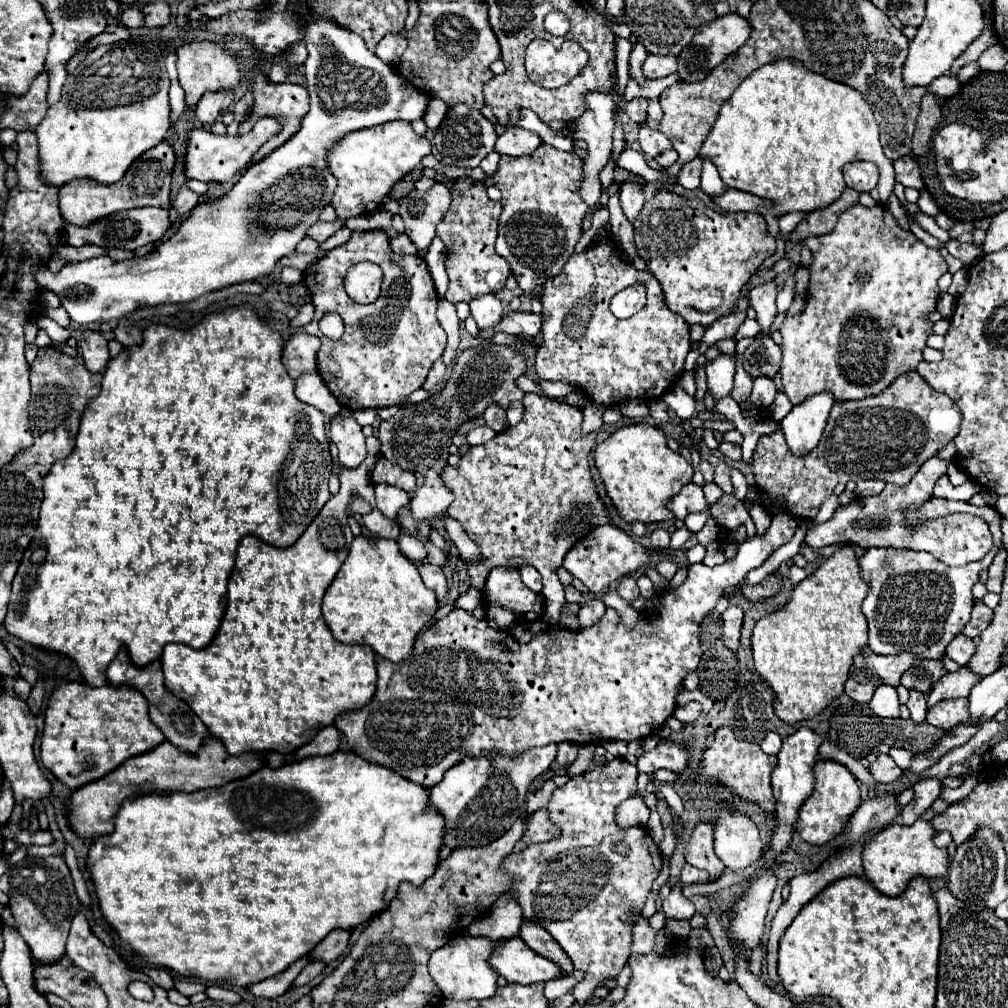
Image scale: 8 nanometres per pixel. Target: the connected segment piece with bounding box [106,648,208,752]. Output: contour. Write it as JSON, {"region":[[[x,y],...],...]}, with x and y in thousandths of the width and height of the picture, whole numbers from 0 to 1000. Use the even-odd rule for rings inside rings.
{"region":[[[119,643],[119,647],[115,649],[115,653],[109,657],[107,665],[105,665],[107,677],[109,679],[125,679],[125,681],[135,681],[139,683],[139,687],[145,690],[147,698],[149,698],[149,710],[151,714],[157,718],[157,722],[163,726],[165,734],[169,734],[173,740],[177,740],[179,744],[185,746],[194,746],[202,734],[202,730],[206,728],[204,720],[200,718],[200,714],[194,710],[194,706],[179,692],[175,692],[165,681],[163,681],[163,671],[161,671],[161,663],[159,657],[153,655],[145,661],[135,661],[125,643]]]}

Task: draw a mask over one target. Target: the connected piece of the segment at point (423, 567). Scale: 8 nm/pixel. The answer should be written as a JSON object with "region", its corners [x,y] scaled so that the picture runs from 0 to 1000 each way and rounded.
{"region":[[[417,560],[415,565],[417,565],[417,571],[419,571],[421,579],[423,579],[427,585],[433,587],[433,591],[435,591],[437,597],[442,597],[444,581],[442,581],[442,573],[440,573],[438,563],[429,562],[429,560]]]}

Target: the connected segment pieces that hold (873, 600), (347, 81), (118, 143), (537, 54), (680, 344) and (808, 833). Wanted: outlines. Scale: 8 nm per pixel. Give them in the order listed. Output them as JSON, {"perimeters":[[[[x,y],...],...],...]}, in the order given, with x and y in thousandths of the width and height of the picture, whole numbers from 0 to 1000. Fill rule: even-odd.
{"perimeters":[[[[923,494],[909,512],[938,512],[946,508],[960,508],[976,514],[984,526],[986,542],[970,558],[944,563],[923,552],[921,548],[889,546],[889,544],[863,544],[855,554],[855,571],[861,579],[861,589],[855,599],[855,607],[861,615],[861,641],[869,649],[895,649],[905,647],[915,653],[935,653],[940,637],[954,627],[960,617],[960,609],[966,601],[964,581],[970,577],[970,567],[980,563],[986,550],[994,544],[994,512],[988,504],[968,504],[960,498]]],[[[313,16],[313,18],[308,18],[308,20],[304,22],[304,36],[302,36],[302,40],[304,40],[304,48],[306,48],[306,58],[304,58],[304,62],[302,62],[302,83],[304,83],[304,89],[306,89],[306,93],[308,93],[308,109],[306,109],[306,113],[300,117],[298,129],[296,129],[288,139],[284,139],[280,145],[276,145],[272,151],[268,151],[268,153],[266,153],[264,157],[260,157],[258,161],[250,163],[250,165],[238,175],[238,179],[230,185],[230,188],[224,190],[222,194],[218,194],[218,196],[200,196],[200,198],[188,208],[187,216],[181,218],[181,222],[179,222],[179,226],[175,228],[175,232],[173,232],[171,236],[167,236],[165,240],[161,240],[157,246],[153,246],[149,252],[139,254],[139,256],[131,256],[131,258],[121,258],[121,260],[111,258],[109,254],[97,254],[97,256],[83,258],[83,260],[77,260],[77,262],[65,262],[65,264],[62,264],[62,268],[60,268],[58,272],[52,272],[48,266],[40,268],[40,272],[36,274],[36,280],[40,282],[42,288],[52,288],[52,290],[58,292],[58,296],[60,296],[62,304],[65,306],[67,313],[71,315],[71,319],[87,321],[87,319],[119,317],[121,313],[131,312],[131,310],[135,310],[135,308],[139,308],[139,306],[151,306],[151,304],[157,304],[157,302],[190,300],[190,298],[194,298],[194,296],[200,294],[200,292],[206,292],[206,290],[212,290],[212,288],[218,288],[218,286],[224,286],[224,284],[240,282],[240,280],[254,278],[254,276],[260,276],[260,274],[270,272],[272,266],[274,266],[274,262],[276,262],[282,254],[294,250],[294,244],[296,244],[296,240],[304,234],[304,228],[306,228],[312,220],[315,220],[315,212],[317,212],[317,210],[321,208],[321,204],[327,202],[327,198],[329,198],[329,188],[333,187],[333,179],[329,177],[329,173],[327,173],[327,171],[323,169],[323,165],[321,165],[323,149],[325,149],[335,137],[339,137],[341,133],[345,133],[345,131],[349,131],[349,129],[367,127],[367,125],[375,125],[375,123],[389,121],[389,119],[411,121],[411,119],[421,117],[423,107],[425,107],[425,101],[427,101],[427,95],[421,93],[421,91],[417,91],[417,89],[413,89],[411,85],[405,85],[405,83],[397,77],[397,73],[393,73],[393,69],[391,69],[389,65],[377,62],[377,58],[375,58],[371,52],[367,52],[367,50],[363,48],[361,40],[359,40],[355,34],[351,34],[349,30],[337,26],[337,24],[331,22],[329,18]]],[[[121,40],[103,46],[95,46],[83,62],[65,77],[62,85],[62,97],[48,107],[46,117],[36,127],[40,145],[42,177],[52,185],[62,185],[71,177],[91,177],[101,183],[117,181],[125,167],[145,149],[153,147],[165,137],[169,127],[169,103],[167,103],[169,79],[163,67],[161,52],[155,44]]],[[[528,40],[522,48],[524,77],[538,87],[554,87],[563,83],[583,62],[577,47],[562,40],[556,48],[544,40]]],[[[603,240],[587,242],[587,244],[583,244],[583,248],[581,248],[579,252],[567,252],[567,256],[562,260],[560,268],[558,268],[552,276],[546,276],[546,278],[538,284],[538,292],[540,292],[540,296],[538,296],[538,304],[540,304],[540,306],[538,306],[538,315],[540,315],[538,335],[540,335],[540,341],[534,345],[532,357],[530,357],[530,365],[532,365],[532,371],[534,371],[536,377],[548,377],[548,379],[558,377],[558,379],[562,379],[562,381],[565,381],[565,383],[577,387],[587,399],[593,399],[593,401],[597,401],[597,403],[609,403],[609,401],[615,401],[617,397],[623,397],[623,395],[635,395],[635,397],[639,397],[639,399],[645,399],[647,395],[651,397],[651,395],[655,395],[655,393],[659,393],[659,389],[667,385],[665,381],[667,381],[669,377],[673,377],[671,373],[677,371],[681,351],[685,349],[685,331],[683,331],[683,327],[681,327],[679,315],[675,315],[675,312],[671,312],[669,308],[665,308],[665,306],[661,304],[657,284],[651,280],[651,276],[647,276],[645,270],[635,270],[635,268],[631,268],[625,260],[619,258],[617,252],[613,252],[613,250],[609,248],[607,242],[603,242]],[[631,280],[635,280],[635,282],[641,284],[641,290],[643,290],[641,304],[639,304],[633,312],[629,312],[627,315],[615,317],[615,315],[611,315],[611,313],[605,310],[605,298],[607,298],[607,294],[609,294],[611,290],[615,290],[615,288],[619,288],[619,286],[623,286],[623,284],[627,284],[627,282],[631,282]]],[[[812,752],[808,758],[808,772],[810,772],[810,780],[792,804],[790,823],[796,829],[796,833],[813,839],[829,831],[829,827],[837,823],[837,812],[841,812],[841,808],[845,808],[845,804],[849,804],[849,800],[855,794],[853,794],[853,784],[847,768],[833,756]]]]}

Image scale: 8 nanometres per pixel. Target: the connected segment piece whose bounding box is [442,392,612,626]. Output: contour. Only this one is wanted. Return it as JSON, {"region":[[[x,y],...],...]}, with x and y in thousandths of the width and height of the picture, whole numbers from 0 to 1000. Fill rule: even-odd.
{"region":[[[530,389],[520,393],[520,405],[522,411],[516,421],[504,423],[488,437],[468,442],[452,464],[442,462],[438,468],[438,478],[450,490],[450,498],[444,502],[444,512],[458,520],[462,530],[476,542],[480,552],[478,560],[464,560],[468,581],[478,585],[480,573],[490,562],[528,560],[538,571],[538,615],[544,621],[554,621],[562,595],[560,581],[556,579],[552,565],[558,562],[560,552],[571,542],[571,538],[575,538],[575,534],[581,534],[591,522],[605,520],[607,514],[591,488],[591,478],[585,468],[583,452],[591,440],[591,429],[577,429],[577,407]]]}

